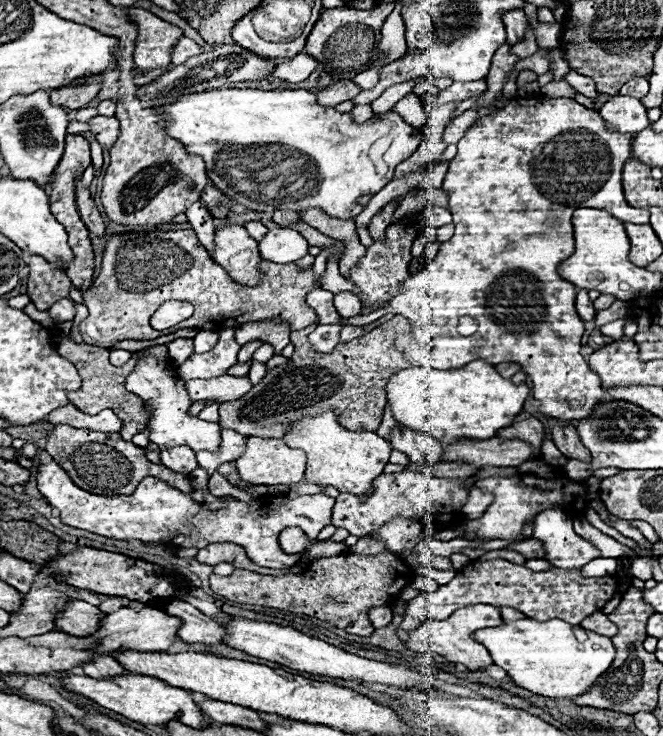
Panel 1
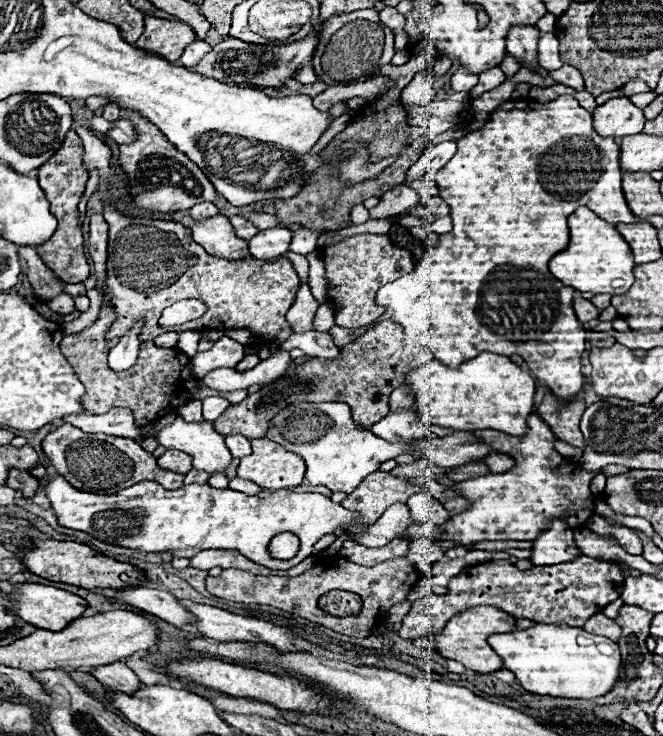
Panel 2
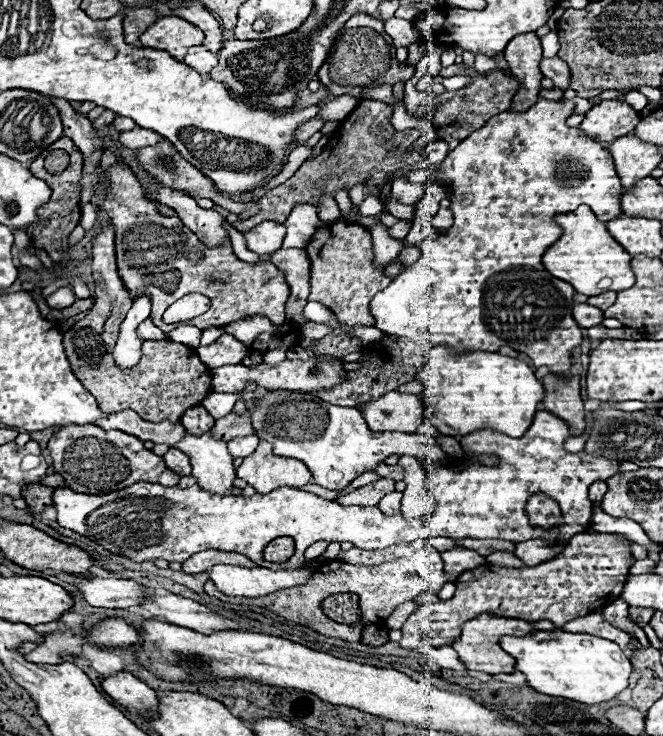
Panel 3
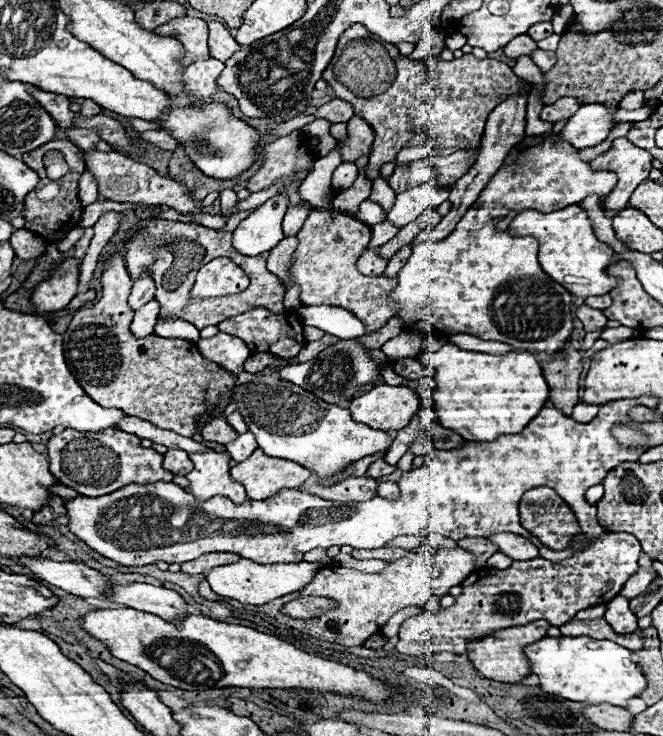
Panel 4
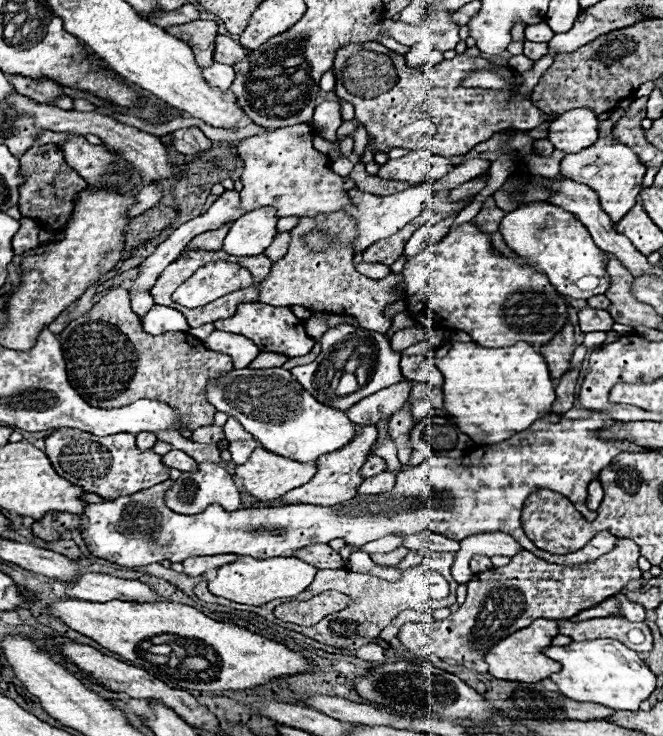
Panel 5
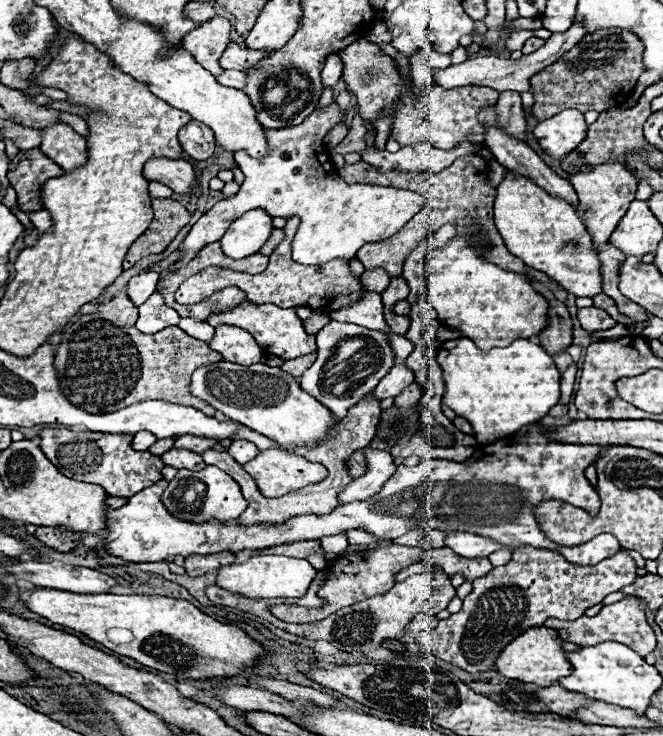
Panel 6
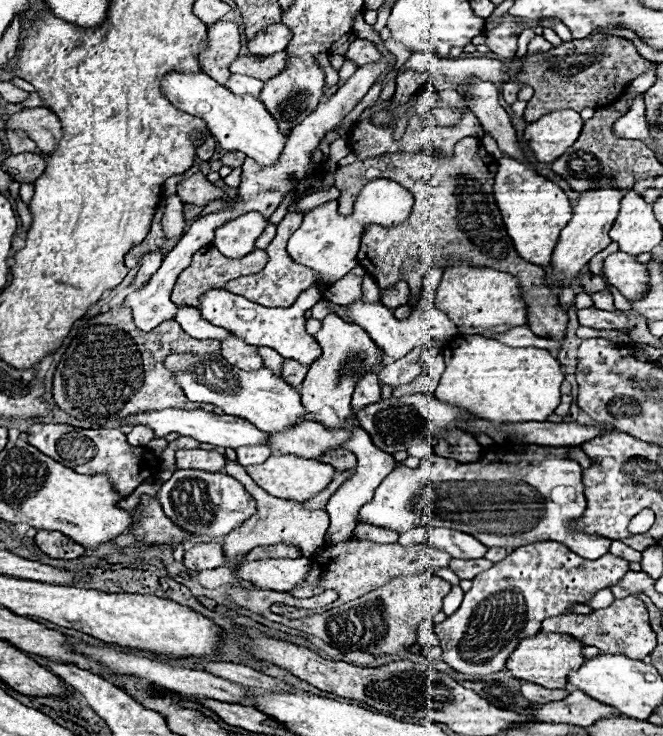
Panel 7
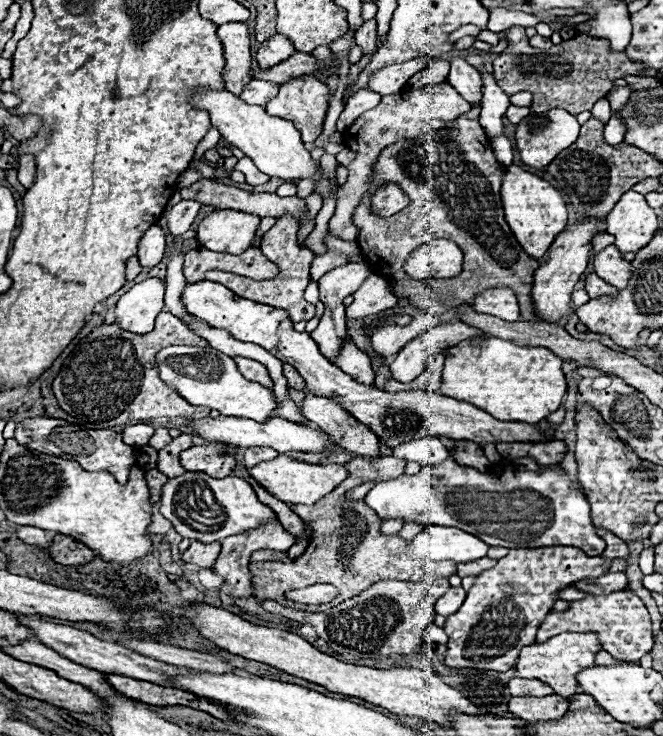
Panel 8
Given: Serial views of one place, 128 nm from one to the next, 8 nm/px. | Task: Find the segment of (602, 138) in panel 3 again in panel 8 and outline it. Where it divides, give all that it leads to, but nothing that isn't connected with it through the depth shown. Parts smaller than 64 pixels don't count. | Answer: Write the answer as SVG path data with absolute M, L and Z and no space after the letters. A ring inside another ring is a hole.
M552 108L542 114L526 116L516 128L516 144L518 144L518 152L522 156L522 162L532 168L548 166L558 156L558 152L562 152L564 148L574 144L574 140L578 138L578 130L580 130L580 124L578 124L576 116L562 108Z

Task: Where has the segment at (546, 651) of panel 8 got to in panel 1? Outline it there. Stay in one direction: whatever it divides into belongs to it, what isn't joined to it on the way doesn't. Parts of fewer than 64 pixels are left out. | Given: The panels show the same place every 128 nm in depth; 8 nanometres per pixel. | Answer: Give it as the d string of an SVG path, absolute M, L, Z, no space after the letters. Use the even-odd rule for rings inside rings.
M488 604L470 605L458 608L458 612L454 612L450 618L446 618L442 622L438 622L438 620L426 620L426 624L422 624L418 630L408 632L408 640L404 640L402 644L406 648L410 648L410 650L416 650L416 652L422 652L422 654L436 652L436 654L448 658L450 662L464 664L470 670L480 670L480 668L490 666L492 658L486 652L486 648L482 648L482 644L478 644L478 642L472 640L472 634L476 630L480 630L480 628L490 628L490 626L498 626L498 624L502 624L498 607Z

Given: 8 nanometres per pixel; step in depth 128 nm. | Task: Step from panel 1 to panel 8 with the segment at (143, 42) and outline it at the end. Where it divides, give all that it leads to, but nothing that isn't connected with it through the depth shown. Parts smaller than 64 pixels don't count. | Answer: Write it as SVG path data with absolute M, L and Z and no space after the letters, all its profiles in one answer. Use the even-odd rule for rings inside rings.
M230 22L218 26L218 38L224 48L224 70L222 78L226 82L228 92L242 92L246 82L250 80L250 40L248 26L244 22Z

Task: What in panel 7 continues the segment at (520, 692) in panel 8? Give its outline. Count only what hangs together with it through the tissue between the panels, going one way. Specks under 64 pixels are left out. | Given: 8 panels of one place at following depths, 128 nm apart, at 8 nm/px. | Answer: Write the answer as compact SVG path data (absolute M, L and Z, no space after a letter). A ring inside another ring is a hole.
M526 682L520 692L524 698L528 698L530 702L536 702L536 704L548 704L554 700L564 700L570 694L570 690L566 690L566 688L562 692L550 692L550 688L538 688L538 684L530 684L530 682Z

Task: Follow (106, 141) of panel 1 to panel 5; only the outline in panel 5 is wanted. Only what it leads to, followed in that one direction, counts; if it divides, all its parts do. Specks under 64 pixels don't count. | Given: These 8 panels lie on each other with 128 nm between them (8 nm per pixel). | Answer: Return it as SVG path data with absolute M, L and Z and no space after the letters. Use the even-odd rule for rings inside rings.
M180 128L172 132L172 146L174 150L192 156L210 148L210 140L198 128Z

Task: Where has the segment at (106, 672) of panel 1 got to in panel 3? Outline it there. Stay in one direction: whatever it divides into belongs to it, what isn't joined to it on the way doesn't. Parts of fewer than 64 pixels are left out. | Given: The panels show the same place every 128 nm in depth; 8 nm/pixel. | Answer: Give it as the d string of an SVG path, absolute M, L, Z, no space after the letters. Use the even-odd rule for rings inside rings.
M116 672L102 678L102 688L118 704L128 708L132 714L154 712L158 708L158 698L152 688L148 688L140 678L130 672Z

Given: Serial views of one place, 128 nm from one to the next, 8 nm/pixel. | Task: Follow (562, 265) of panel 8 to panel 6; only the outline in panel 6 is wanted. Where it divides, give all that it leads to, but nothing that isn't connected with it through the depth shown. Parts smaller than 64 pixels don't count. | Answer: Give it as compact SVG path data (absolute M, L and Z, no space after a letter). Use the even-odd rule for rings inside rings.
M606 160L606 164L598 164L594 168L588 168L586 172L570 174L570 182L576 188L582 206L588 208L588 212L582 216L582 220L586 224L586 230L592 236L594 250L598 250L602 244L608 242L610 232L614 232L614 228L618 226L618 220L622 220L622 216L626 214L630 200L634 200L634 194L638 188L638 178L634 176L634 170L624 166L622 162Z

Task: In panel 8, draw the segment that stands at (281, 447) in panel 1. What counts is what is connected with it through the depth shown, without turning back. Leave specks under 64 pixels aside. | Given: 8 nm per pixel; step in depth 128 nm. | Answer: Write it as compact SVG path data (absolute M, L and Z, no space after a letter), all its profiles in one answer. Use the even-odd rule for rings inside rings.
M280 454L276 460L268 460L250 468L250 476L272 496L286 504L314 504L332 492L342 480L346 480L346 468L340 464L308 464L288 454Z

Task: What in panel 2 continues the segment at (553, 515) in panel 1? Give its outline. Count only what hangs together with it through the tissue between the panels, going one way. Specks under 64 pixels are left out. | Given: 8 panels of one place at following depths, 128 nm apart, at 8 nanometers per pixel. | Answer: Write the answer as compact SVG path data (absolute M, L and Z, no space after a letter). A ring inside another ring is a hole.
M550 520L550 528L534 540L530 560L534 564L562 564L580 554L574 542L574 530L564 520Z

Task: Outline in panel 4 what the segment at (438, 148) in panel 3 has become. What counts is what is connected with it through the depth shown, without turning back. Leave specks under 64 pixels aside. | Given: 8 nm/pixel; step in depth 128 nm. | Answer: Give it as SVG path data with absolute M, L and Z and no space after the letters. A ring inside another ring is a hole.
M416 146L416 148L408 148L408 150L402 148L400 154L396 156L396 162L414 162L422 156L434 156L434 154L436 154L436 150L430 146Z

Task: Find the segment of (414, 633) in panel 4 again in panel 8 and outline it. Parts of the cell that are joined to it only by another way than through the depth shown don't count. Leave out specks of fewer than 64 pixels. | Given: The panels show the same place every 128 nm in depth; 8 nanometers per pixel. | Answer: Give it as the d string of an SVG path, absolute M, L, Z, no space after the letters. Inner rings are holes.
M544 546L510 550L498 564L476 576L474 586L460 610L446 620L448 650L444 664L450 668L476 668L506 672L514 668L524 646L536 642L538 624L552 612L558 592L580 580L594 580L604 576L612 560L602 556L586 556L574 546ZM514 596L514 604L512 604ZM522 614L522 616L520 616Z

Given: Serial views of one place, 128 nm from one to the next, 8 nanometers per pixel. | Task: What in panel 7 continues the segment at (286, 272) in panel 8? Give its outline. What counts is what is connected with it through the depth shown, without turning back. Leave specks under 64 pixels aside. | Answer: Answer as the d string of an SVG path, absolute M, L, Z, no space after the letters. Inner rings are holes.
M288 212L284 216L284 220L278 224L278 232L274 236L274 240L270 242L270 246L266 248L268 252L268 264L262 272L258 274L250 274L250 276L240 276L236 280L230 280L226 284L226 290L230 290L232 294L240 294L252 302L258 302L262 306L292 306L296 302L296 298L306 292L306 288L312 288L318 284L318 276L312 268L296 264L288 252L286 252L286 242L292 236L292 232L302 224L302 214L300 212Z

